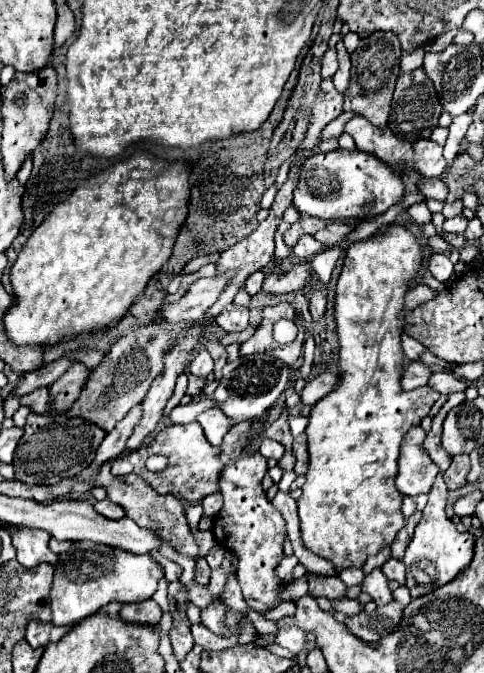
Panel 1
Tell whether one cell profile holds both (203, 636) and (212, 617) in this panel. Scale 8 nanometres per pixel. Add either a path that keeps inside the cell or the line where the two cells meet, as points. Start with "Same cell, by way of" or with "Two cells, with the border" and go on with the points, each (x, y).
Two cells, with the border (201, 622), (210, 631), (222, 637), (230, 637), (232, 632)

